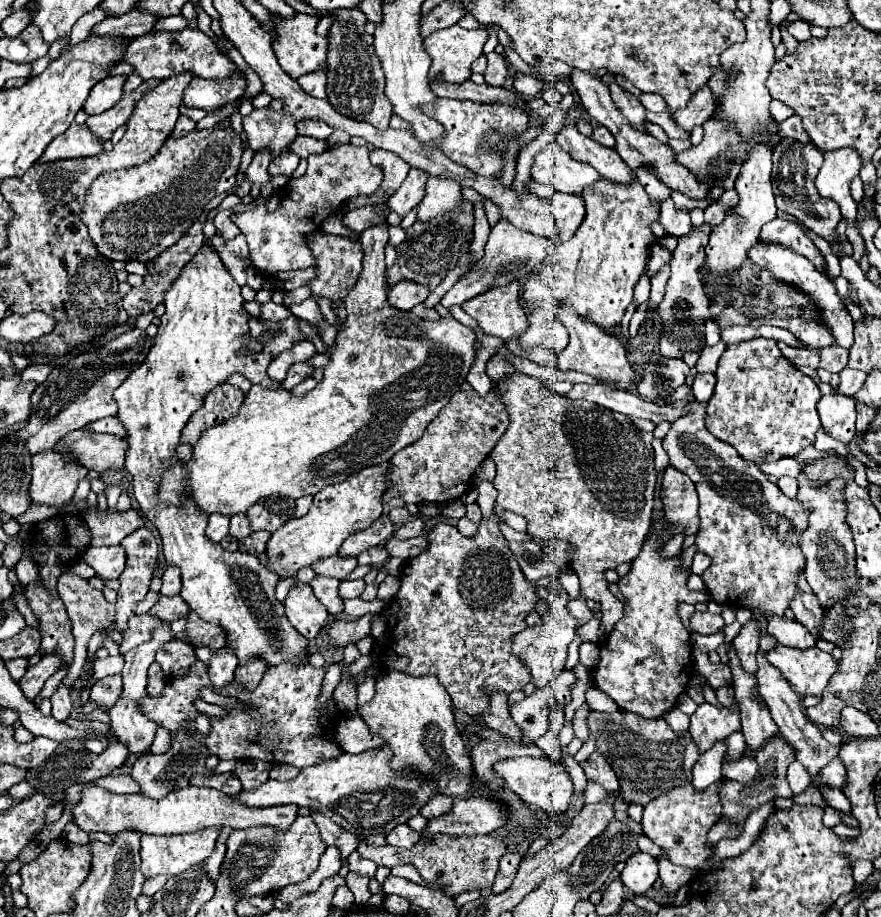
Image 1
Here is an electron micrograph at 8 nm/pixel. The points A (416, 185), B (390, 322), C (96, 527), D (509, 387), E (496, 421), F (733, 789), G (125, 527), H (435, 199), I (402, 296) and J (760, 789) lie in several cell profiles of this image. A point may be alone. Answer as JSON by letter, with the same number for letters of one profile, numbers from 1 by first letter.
{"A":1,"B":2,"C":3,"D":4,"E":5,"F":6,"G":3,"H":7,"I":8,"J":6}

